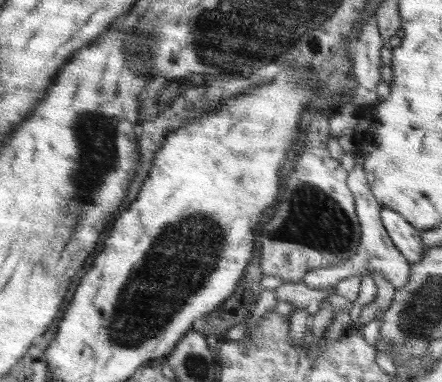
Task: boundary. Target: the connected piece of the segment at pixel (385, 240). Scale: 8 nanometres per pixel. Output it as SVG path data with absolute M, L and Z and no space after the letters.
M356 165L354 169L348 172L346 183L354 198L355 212L361 229L361 238L357 252L352 258L348 258L346 262L332 267L308 271L301 281L308 287L326 290L346 277L376 273L378 271L377 273L382 273L384 279L392 283L395 289L402 289L402 285L406 285L408 279L410 279L410 263L400 253L399 249L396 249L394 242L390 239L381 220L381 209L383 207L372 195L370 185L360 165Z

